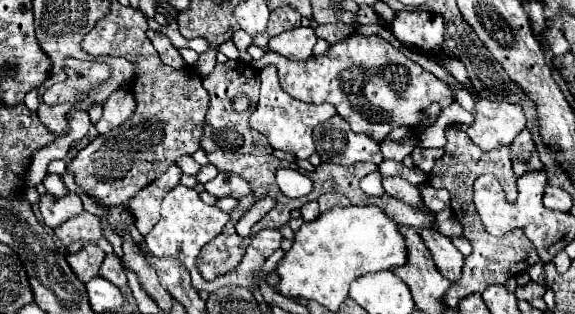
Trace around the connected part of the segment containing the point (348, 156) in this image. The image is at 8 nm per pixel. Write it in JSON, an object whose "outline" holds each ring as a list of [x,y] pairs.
{"outline":[[[338,114],[314,128],[314,142],[322,162],[334,162],[342,166],[352,166],[360,160],[374,164],[382,162],[378,142],[364,134],[352,132],[350,124],[346,124],[346,120],[342,120]]]}

